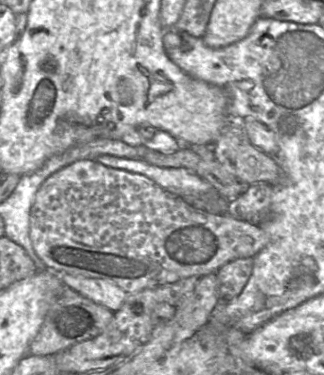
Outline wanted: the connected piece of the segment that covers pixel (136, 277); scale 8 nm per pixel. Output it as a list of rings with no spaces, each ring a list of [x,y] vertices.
[[[80,160],[49,176],[35,195],[30,211],[29,236],[33,248],[47,269],[55,273],[80,274],[89,278],[100,278],[115,283],[127,294],[133,294],[144,289],[153,289],[166,284],[178,282],[188,277],[203,277],[216,273],[224,264],[239,258],[254,257],[270,240],[269,235],[254,222],[242,221],[228,214],[212,214],[196,209],[183,198],[175,195],[148,177],[122,169],[111,168],[94,160]]]

